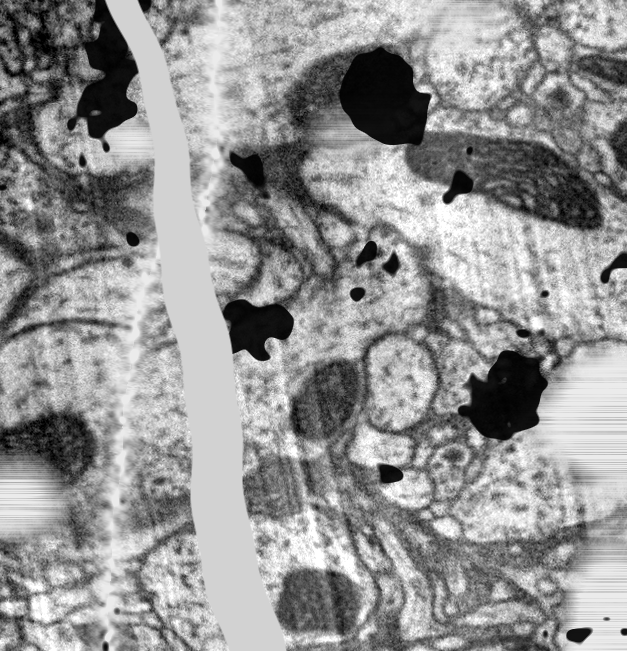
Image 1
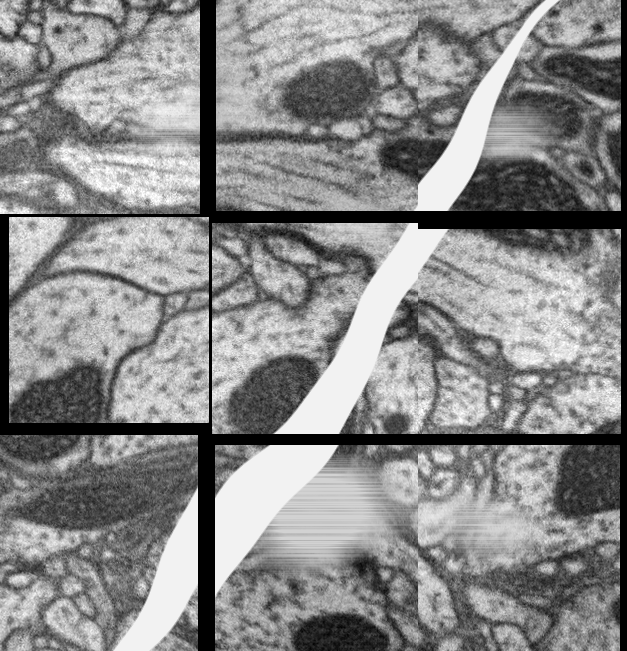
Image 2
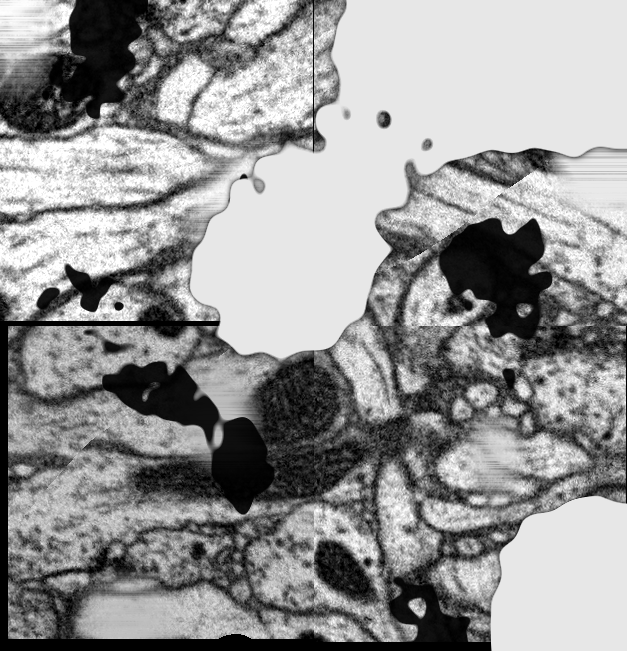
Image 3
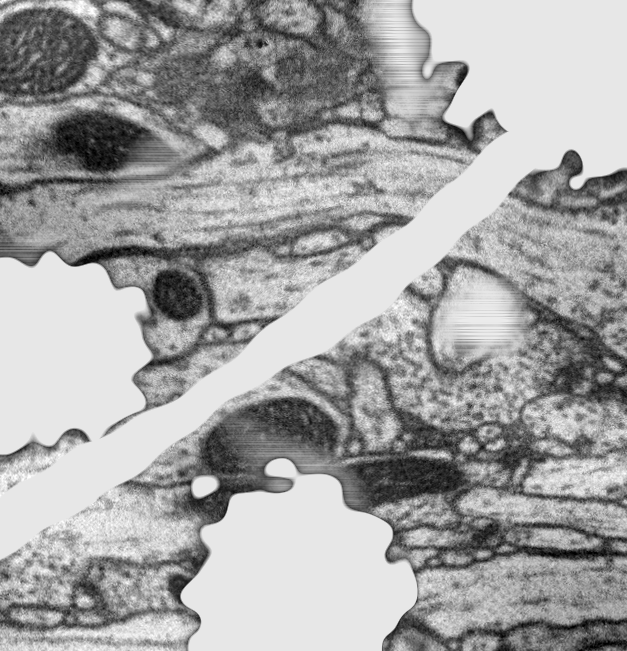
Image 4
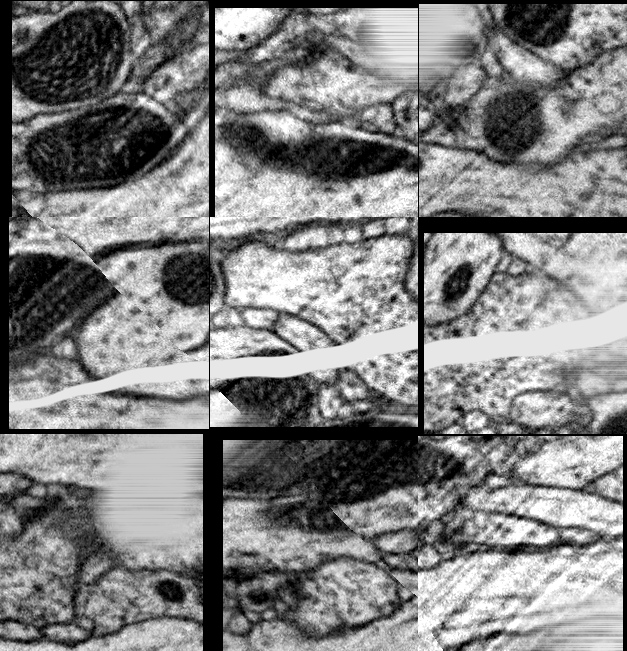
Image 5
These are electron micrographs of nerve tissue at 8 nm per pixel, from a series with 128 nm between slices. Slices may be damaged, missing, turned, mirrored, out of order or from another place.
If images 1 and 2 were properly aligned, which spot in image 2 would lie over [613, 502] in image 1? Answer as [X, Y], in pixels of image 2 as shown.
[590, 536]

